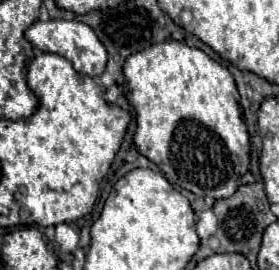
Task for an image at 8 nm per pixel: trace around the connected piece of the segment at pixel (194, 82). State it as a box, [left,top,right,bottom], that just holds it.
[122,40,250,200]

